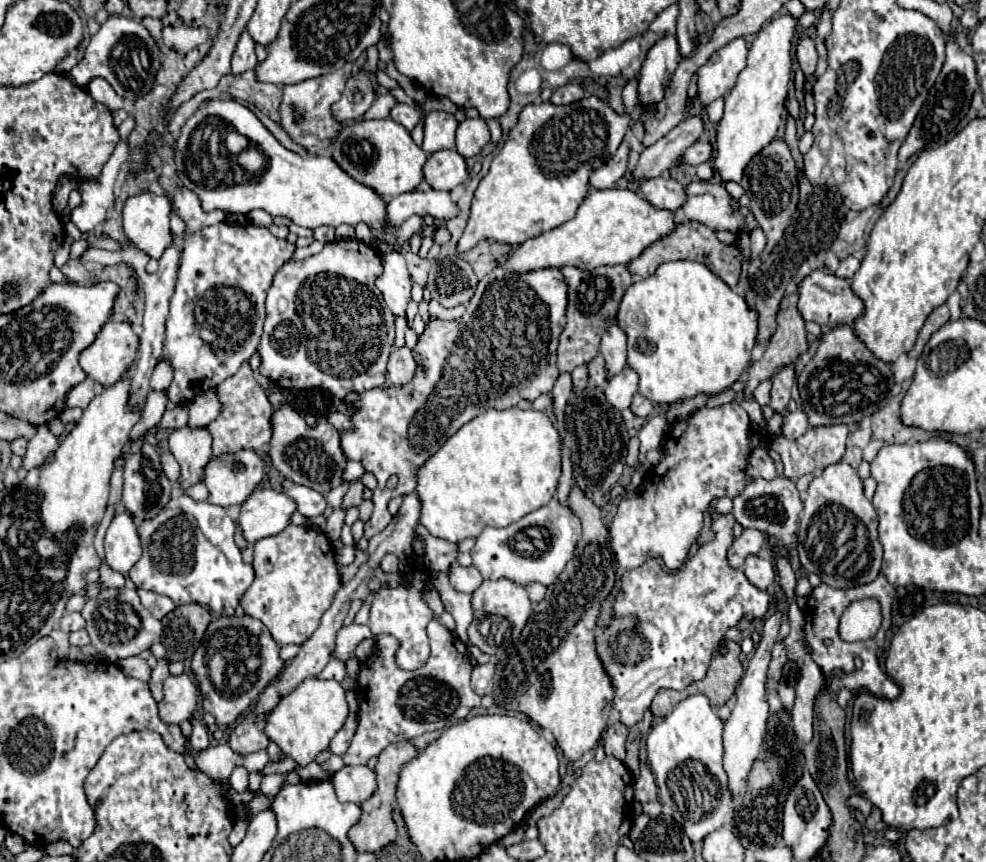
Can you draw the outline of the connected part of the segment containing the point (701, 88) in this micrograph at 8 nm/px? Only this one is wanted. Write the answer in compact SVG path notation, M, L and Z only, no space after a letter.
M734 38L698 70L698 98L702 104L710 104L718 96L730 92L738 74L746 68L748 46L744 38Z

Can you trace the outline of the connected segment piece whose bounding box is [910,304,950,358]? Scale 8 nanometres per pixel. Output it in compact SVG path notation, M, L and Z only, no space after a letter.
M946 304L934 308L932 314L926 318L926 322L924 322L924 326L922 326L922 330L920 330L920 334L918 334L916 346L912 348L910 356L918 358L920 352L922 352L922 348L924 348L924 344L926 344L926 340L928 340L928 338L930 338L942 324L946 324L948 320L950 320L950 312L948 312L948 306L946 306Z

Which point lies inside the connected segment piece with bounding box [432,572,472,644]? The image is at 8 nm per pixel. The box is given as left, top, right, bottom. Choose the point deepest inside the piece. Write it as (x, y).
(458, 604)

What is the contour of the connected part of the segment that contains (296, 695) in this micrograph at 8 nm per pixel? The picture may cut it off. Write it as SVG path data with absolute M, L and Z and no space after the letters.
M306 678L290 694L282 696L280 702L266 714L264 734L274 740L286 752L286 756L294 758L296 764L306 766L316 758L316 754L328 748L334 734L344 726L346 716L348 704L340 682Z

